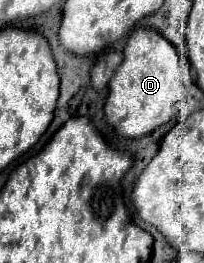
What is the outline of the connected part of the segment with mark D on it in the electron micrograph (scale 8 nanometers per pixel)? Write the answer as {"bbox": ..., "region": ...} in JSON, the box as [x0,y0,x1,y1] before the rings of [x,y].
{"bbox":[104,27,186,139],"region":[[[138,27],[132,31],[124,61],[110,79],[110,93],[104,105],[106,121],[120,137],[138,139],[150,135],[156,127],[168,123],[186,105],[186,93],[180,75],[180,55],[176,47],[156,29]]]}

